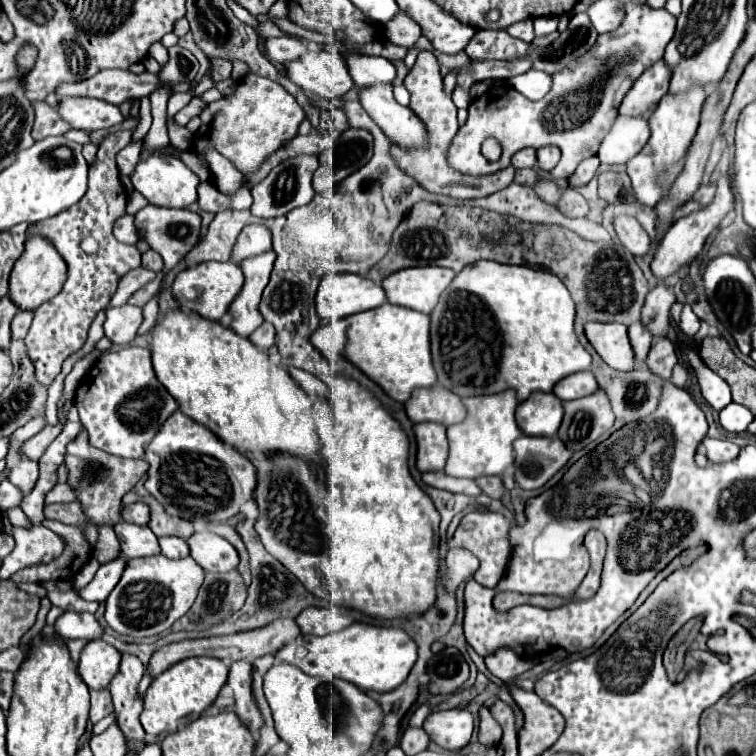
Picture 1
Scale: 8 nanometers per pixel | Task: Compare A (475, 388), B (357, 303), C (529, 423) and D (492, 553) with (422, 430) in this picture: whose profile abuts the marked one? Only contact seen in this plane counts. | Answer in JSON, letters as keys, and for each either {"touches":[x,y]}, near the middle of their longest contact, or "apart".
{"A":"apart","B":"apart","C":"apart","D":"apart"}

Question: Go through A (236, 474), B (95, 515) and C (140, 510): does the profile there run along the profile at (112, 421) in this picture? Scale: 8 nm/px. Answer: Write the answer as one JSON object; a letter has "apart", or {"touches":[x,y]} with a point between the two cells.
{"A":{"touches":[156,433]},"B":{"touches":[107,452]},"C":"apart"}

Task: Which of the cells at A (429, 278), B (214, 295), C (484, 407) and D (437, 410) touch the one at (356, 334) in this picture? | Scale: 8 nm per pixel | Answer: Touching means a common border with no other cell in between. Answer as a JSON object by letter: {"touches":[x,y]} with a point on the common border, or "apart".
{"A":{"touches":[405,306]},"B":"apart","C":"apart","D":{"touches":[417,388]}}

